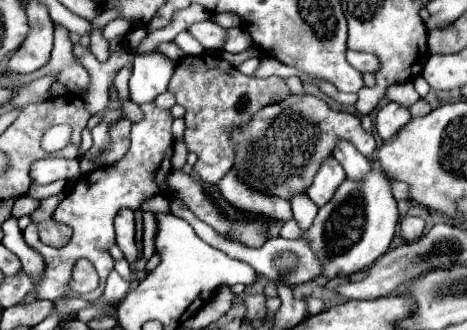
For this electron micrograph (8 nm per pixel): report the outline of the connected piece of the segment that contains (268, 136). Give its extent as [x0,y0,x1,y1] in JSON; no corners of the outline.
[232,96,376,200]

